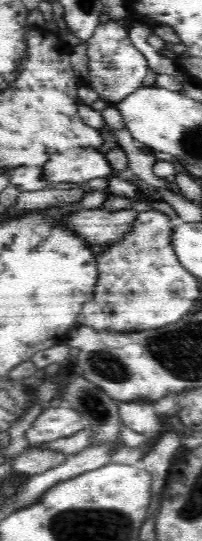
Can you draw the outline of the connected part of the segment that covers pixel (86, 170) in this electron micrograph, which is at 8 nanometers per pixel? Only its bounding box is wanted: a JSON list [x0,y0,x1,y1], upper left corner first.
[42,148,113,182]

